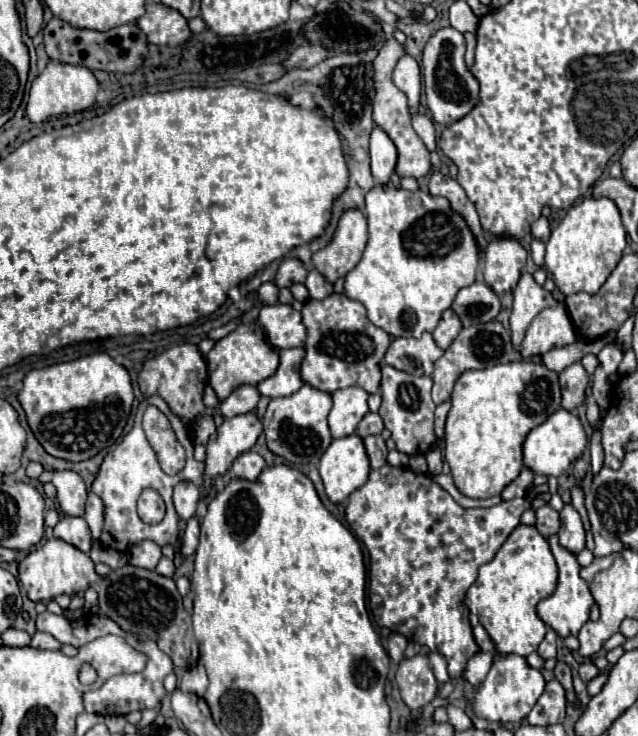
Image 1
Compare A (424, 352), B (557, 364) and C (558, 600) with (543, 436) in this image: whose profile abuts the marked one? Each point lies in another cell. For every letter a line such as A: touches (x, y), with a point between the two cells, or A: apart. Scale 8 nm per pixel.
A: apart
B: apart
C: apart

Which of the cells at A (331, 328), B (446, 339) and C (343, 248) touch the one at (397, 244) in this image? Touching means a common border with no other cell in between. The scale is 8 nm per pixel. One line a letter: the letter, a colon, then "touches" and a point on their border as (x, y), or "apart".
A: touches (367, 314)
B: touches (439, 319)
C: touches (366, 242)

